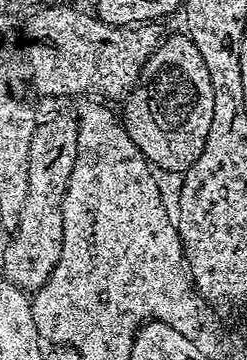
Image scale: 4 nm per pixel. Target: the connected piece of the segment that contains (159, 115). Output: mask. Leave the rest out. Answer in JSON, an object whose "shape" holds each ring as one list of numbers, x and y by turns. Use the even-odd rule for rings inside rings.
{"shape":[[183,32,165,39,160,45,157,44,142,68,141,90,135,92,128,103,127,119,131,134,137,144,147,152,145,159,150,165,177,174,184,173,204,150,209,125,212,124,213,86,210,83,209,70,205,67,205,60,197,46]]}

